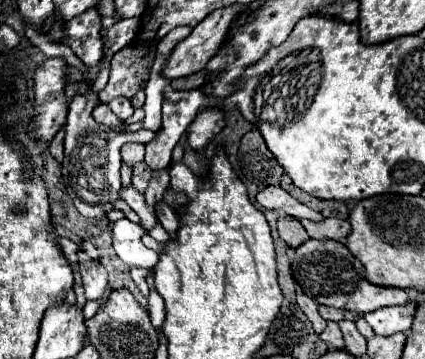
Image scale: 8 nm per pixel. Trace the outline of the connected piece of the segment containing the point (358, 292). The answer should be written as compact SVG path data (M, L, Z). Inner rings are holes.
M308 239L304 245L300 245L294 253L292 271L302 291L312 299L316 299L320 305L348 309L354 313L370 313L380 307L408 303L408 293L404 289L372 285L366 279L362 263L346 249L344 243L332 239L324 239L324 241Z

